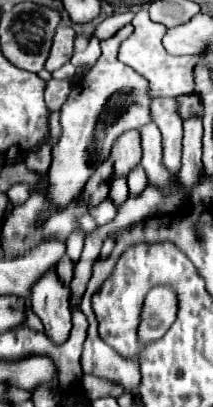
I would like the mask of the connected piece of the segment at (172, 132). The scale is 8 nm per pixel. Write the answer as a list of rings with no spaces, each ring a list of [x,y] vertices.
[[[155,98],[151,102],[153,122],[163,134],[163,162],[171,172],[179,172],[181,166],[181,136],[183,122],[177,114],[175,98]]]

